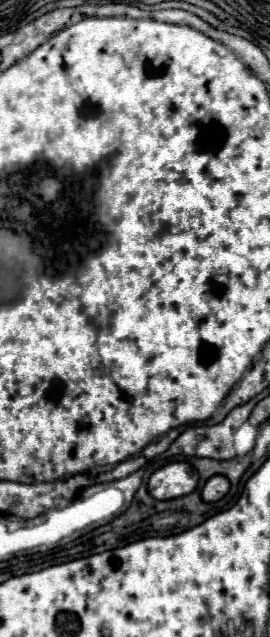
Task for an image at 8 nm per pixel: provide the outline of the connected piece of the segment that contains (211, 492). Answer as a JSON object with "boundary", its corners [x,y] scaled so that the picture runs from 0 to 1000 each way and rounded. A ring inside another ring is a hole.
{"boundary":[[[785,747],[756,766],[748,766],[748,785],[756,788],[800,788],[852,769],[852,757],[830,747]]]}

